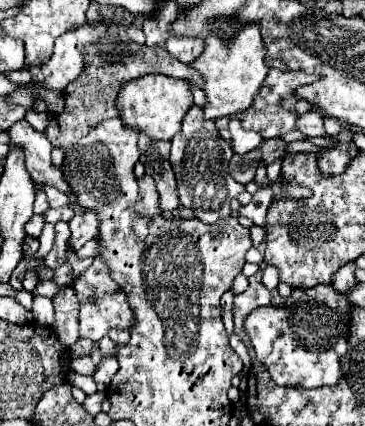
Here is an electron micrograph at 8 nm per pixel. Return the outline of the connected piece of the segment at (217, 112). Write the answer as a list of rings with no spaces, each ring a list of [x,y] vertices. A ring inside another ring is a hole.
[[[247,24],[229,44],[223,44],[223,40],[215,34],[209,34],[205,38],[203,54],[195,62],[191,62],[191,66],[197,68],[205,80],[205,118],[217,120],[221,116],[231,116],[235,112],[247,110],[253,104],[253,98],[255,94],[259,94],[259,88],[269,72],[269,68],[265,66],[265,52],[267,50],[263,46],[257,24]]]

